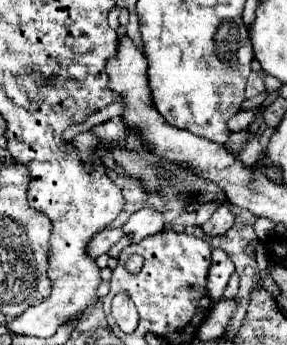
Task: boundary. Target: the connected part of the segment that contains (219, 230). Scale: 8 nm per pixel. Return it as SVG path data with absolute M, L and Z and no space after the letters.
M226 204L218 206L218 210L212 214L212 218L202 226L204 234L208 236L222 236L234 226L234 214Z

